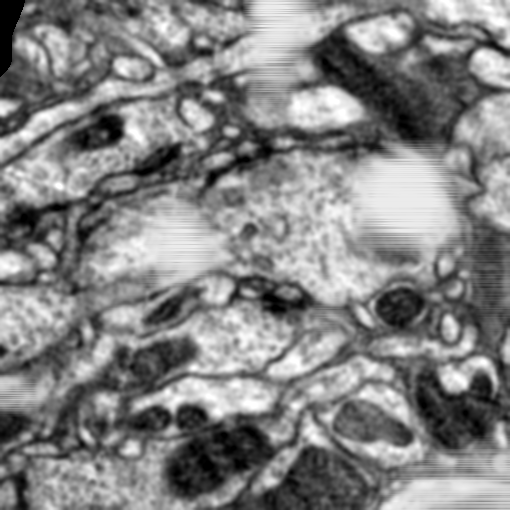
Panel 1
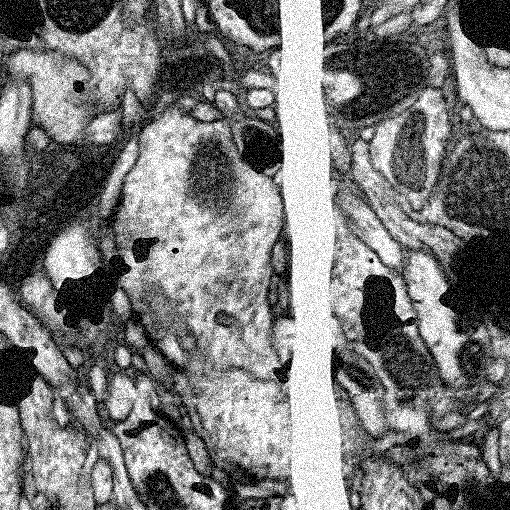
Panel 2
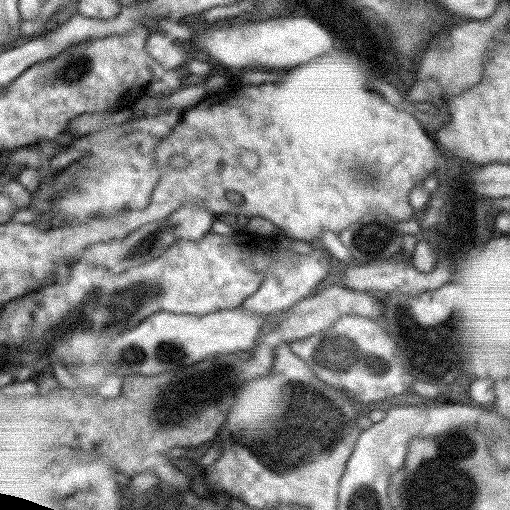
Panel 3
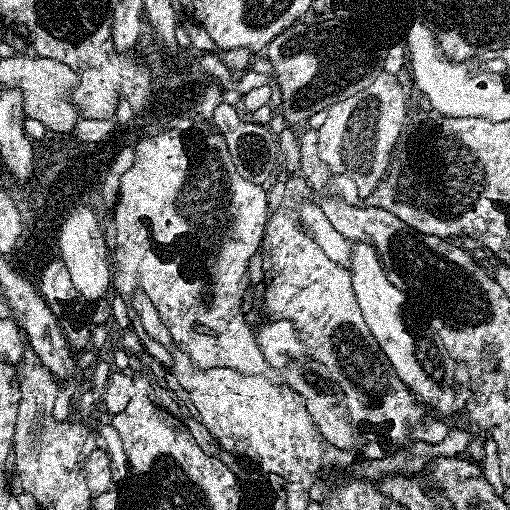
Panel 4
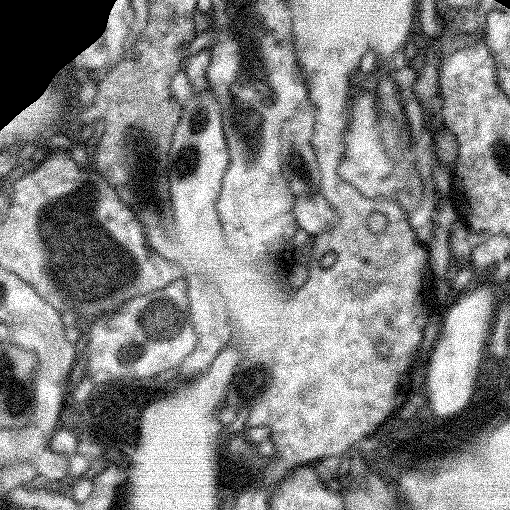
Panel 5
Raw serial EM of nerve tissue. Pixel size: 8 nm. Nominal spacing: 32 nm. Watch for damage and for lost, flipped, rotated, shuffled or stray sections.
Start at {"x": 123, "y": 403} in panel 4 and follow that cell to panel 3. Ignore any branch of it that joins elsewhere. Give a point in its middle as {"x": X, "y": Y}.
{"x": 158, "y": 46}

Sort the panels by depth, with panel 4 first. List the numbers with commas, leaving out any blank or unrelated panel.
4, 2, 1, 3, 5

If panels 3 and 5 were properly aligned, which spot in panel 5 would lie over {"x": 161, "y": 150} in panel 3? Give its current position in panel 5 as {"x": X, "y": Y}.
{"x": 395, "y": 210}

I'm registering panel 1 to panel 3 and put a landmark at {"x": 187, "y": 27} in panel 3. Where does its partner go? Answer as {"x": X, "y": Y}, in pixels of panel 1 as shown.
{"x": 219, "y": 91}

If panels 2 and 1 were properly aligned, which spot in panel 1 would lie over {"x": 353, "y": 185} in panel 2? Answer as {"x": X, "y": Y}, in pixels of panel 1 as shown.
{"x": 348, "y": 351}

